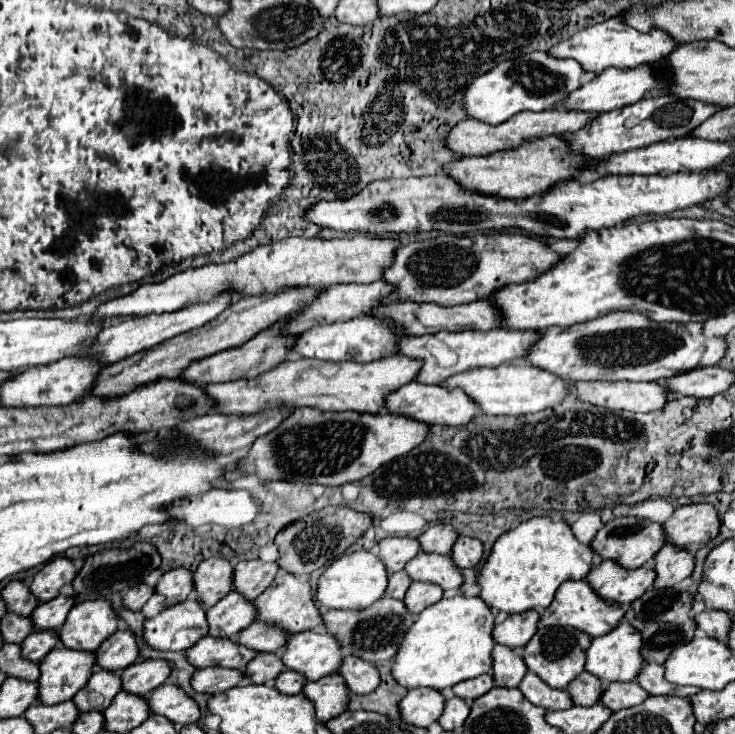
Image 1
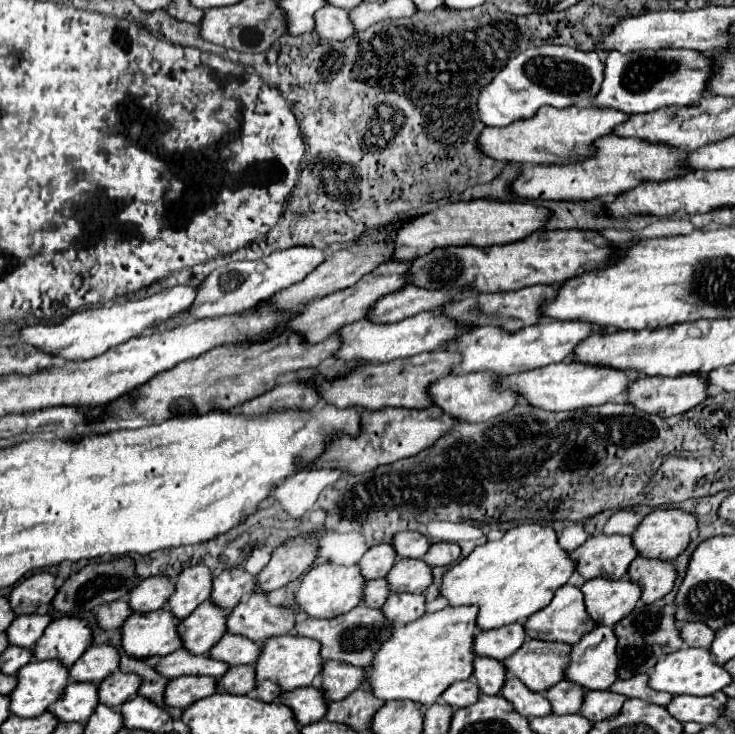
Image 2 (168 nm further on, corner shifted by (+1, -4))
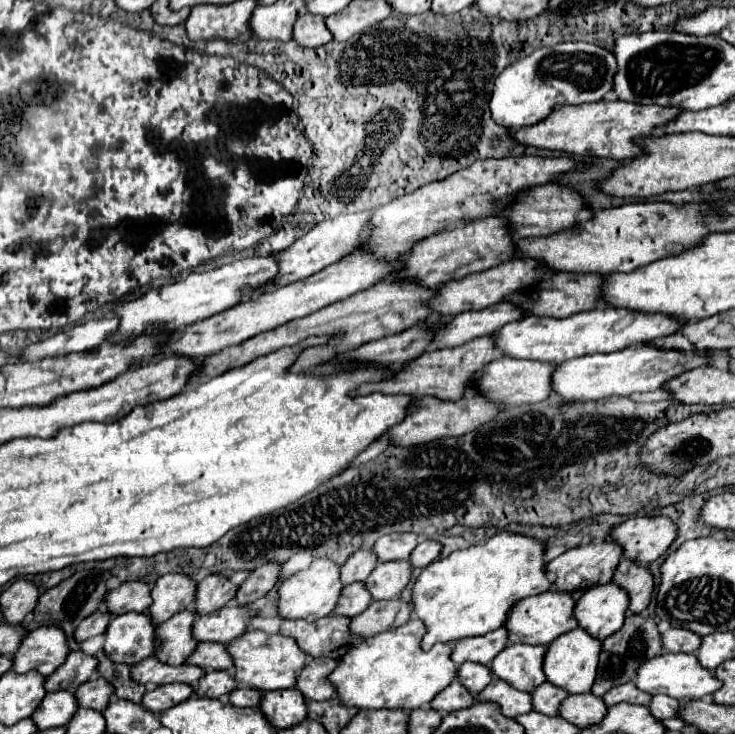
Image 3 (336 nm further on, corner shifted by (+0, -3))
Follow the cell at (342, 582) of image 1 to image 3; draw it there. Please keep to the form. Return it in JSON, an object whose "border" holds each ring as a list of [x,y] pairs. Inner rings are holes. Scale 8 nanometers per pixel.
{"border":[[[315,559],[309,569],[291,575],[279,587],[279,615],[285,619],[319,619],[331,615],[337,607],[343,587],[345,585],[341,583],[341,567],[331,559]]]}

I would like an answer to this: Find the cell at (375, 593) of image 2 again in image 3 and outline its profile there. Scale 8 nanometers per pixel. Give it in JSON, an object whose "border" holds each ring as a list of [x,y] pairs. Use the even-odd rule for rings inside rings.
{"border":[[[357,581],[357,583],[351,583],[345,587],[343,595],[341,595],[341,603],[337,605],[337,615],[349,615],[349,617],[355,617],[359,613],[363,613],[369,603],[371,603],[371,593],[369,589],[365,587],[363,581]]]}

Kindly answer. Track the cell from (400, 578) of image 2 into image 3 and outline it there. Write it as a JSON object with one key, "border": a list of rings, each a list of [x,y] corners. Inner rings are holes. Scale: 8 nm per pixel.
{"border":[[[387,561],[379,563],[373,575],[365,581],[373,599],[393,599],[399,597],[401,591],[411,581],[411,563],[409,561]]]}

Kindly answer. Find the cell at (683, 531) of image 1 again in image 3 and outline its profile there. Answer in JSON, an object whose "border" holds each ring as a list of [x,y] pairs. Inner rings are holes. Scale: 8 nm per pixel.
{"border":[[[629,517],[611,529],[615,541],[623,547],[623,557],[647,567],[659,559],[677,539],[677,525],[665,517]]]}

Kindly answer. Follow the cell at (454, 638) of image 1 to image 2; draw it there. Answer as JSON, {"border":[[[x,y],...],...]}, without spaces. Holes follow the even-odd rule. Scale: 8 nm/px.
{"border":[[[448,606],[432,614],[420,616],[416,622],[394,628],[390,640],[376,652],[366,680],[376,698],[412,700],[430,706],[454,682],[466,680],[472,674],[472,640],[476,632],[476,606]]]}

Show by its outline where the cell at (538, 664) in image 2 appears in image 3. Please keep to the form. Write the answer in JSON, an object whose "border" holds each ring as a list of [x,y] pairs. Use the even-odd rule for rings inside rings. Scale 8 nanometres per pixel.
{"border":[[[507,645],[491,665],[493,675],[505,679],[513,687],[521,691],[535,691],[541,683],[545,683],[543,675],[543,659],[547,647],[543,645]]]}

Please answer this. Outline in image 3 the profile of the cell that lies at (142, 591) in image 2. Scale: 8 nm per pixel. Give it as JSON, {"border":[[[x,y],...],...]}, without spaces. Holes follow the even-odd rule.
{"border":[[[127,581],[127,583],[121,583],[105,597],[105,609],[109,609],[109,613],[113,615],[123,615],[129,611],[145,613],[151,603],[149,595],[151,595],[151,587],[147,583]]]}

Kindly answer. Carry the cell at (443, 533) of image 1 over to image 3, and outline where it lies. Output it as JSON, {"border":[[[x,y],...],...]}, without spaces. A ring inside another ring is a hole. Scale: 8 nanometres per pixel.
{"border":[[[389,533],[375,543],[373,551],[379,555],[379,561],[399,561],[409,559],[417,543],[419,537],[415,533]]]}

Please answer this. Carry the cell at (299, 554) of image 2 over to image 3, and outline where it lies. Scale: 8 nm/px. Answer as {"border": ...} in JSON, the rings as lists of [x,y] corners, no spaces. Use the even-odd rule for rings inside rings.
{"border":[[[267,563],[251,571],[245,583],[237,591],[237,603],[249,605],[259,597],[267,595],[273,589],[273,585],[279,581],[279,575],[281,575],[281,563]]]}

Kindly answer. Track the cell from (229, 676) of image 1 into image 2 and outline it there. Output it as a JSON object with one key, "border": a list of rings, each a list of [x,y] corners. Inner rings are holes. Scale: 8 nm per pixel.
{"border":[[[180,676],[170,680],[164,690],[164,704],[172,708],[186,708],[216,692],[216,678],[210,676]]]}

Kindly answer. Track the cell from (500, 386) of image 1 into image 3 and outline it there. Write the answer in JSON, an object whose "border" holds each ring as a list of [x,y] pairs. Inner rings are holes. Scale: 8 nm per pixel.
{"border":[[[627,347],[615,353],[595,353],[577,357],[571,361],[565,361],[557,365],[557,371],[553,371],[553,391],[567,403],[577,401],[601,401],[607,397],[631,397],[633,393],[643,391],[655,391],[671,377],[693,369],[707,365],[711,357],[697,357],[697,355],[685,355],[677,351],[661,351],[655,347]]]}

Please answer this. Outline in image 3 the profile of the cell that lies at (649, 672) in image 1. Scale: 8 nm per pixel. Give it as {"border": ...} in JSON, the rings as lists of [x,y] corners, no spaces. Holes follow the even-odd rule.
{"border":[[[633,681],[629,683],[623,683],[623,685],[615,685],[611,687],[605,695],[603,695],[603,701],[611,707],[611,705],[617,705],[617,703],[635,703],[635,705],[647,705],[651,703],[651,695],[637,689]]]}

